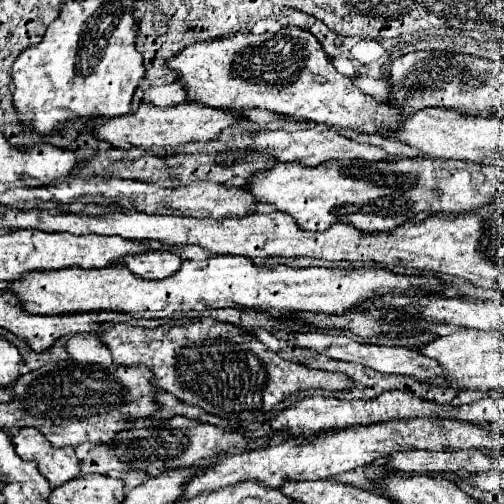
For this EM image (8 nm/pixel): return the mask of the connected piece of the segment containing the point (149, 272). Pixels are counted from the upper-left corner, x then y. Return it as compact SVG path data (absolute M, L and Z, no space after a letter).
M150 249L146 253L134 253L126 255L122 263L138 277L142 279L164 279L168 275L174 275L176 269L180 269L182 259L166 249Z

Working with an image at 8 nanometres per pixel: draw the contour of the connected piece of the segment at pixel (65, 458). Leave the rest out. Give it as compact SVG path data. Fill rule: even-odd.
M22 427L14 437L12 445L24 461L36 461L40 473L50 481L52 489L78 477L80 461L72 447L52 447L40 431Z

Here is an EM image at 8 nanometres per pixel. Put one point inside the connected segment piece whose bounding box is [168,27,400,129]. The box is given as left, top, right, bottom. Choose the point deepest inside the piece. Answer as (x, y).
(288, 73)

